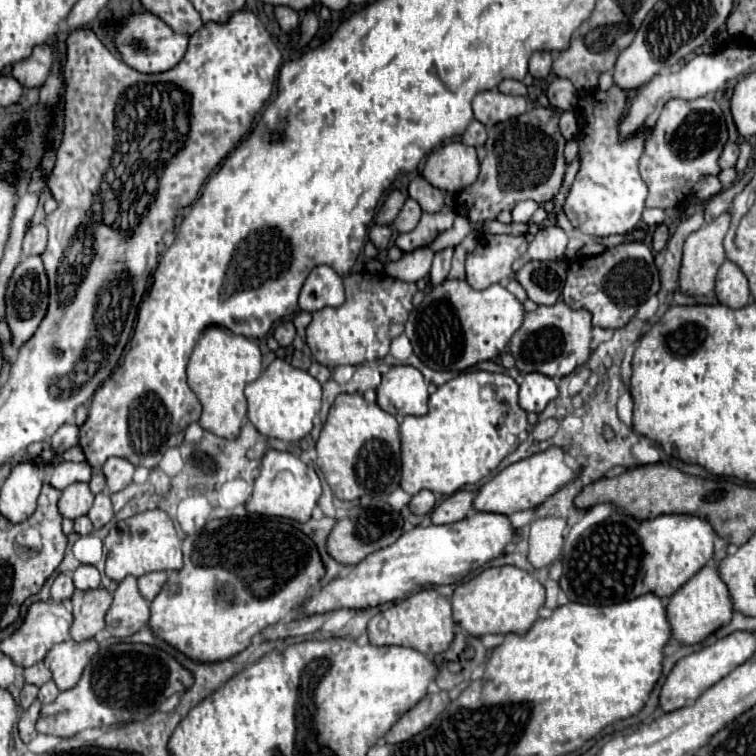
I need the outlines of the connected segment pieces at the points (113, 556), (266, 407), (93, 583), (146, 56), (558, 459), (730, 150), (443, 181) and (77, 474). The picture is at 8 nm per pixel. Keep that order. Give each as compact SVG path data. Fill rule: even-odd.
M161 509L145 511L119 521L105 537L105 547L107 547L105 573L109 579L117 583L123 581L127 575L141 577L151 571L175 571L183 567L181 539L177 537L171 517Z
M275 359L263 375L245 387L247 417L253 427L265 435L281 441L299 441L313 429L313 419L321 409L321 385L307 371L291 367L283 359Z
M79 565L73 573L73 585L79 591L97 589L99 587L99 571L93 565Z
M141 13L141 15L131 15L127 17L127 21L123 23L123 27L119 29L117 37L115 37L115 45L121 53L121 59L141 71L141 73L161 73L165 69L171 69L173 65L177 65L177 61L181 61L181 57L185 55L187 49L187 35L175 33L173 29L169 29L169 25L165 25L165 21L161 21L157 15L153 13Z
M551 447L543 453L535 453L529 459L523 459L519 463L513 463L505 467L501 473L497 473L489 483L485 483L479 493L475 495L475 509L483 513L501 513L511 515L515 511L533 509L539 503L543 503L549 495L553 495L559 487L569 483L577 477L577 469L567 467L565 453L559 447Z
M727 143L721 157L719 157L719 167L721 169L733 167L737 163L737 157L739 157L739 145L737 143Z
M451 141L435 149L423 169L423 177L441 191L461 191L477 181L477 173L477 153L461 141Z
M61 461L53 467L53 473L49 477L49 485L63 491L67 485L71 483L89 483L91 479L91 467L83 461L83 463L67 463Z

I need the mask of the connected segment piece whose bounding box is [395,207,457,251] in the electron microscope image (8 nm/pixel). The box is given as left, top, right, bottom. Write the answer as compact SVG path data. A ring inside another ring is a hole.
M443 207L439 213L423 213L419 225L397 237L395 245L401 251L415 251L419 247L427 247L435 241L435 237L443 231L447 231L453 225L453 219L457 217L457 213L451 207Z

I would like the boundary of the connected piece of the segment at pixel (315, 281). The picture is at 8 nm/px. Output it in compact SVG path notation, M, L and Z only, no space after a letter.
M319 265L309 273L307 281L303 283L299 295L299 309L307 313L315 313L323 307L337 307L345 301L345 287L343 279L329 267Z

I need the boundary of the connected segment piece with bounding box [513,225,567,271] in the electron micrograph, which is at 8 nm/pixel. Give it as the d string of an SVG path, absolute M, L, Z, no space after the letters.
M557 225L545 227L533 237L533 241L529 243L525 255L515 261L513 269L517 271L527 261L555 261L555 259L563 259L565 257L565 247L567 247L565 231L561 227L557 227Z

